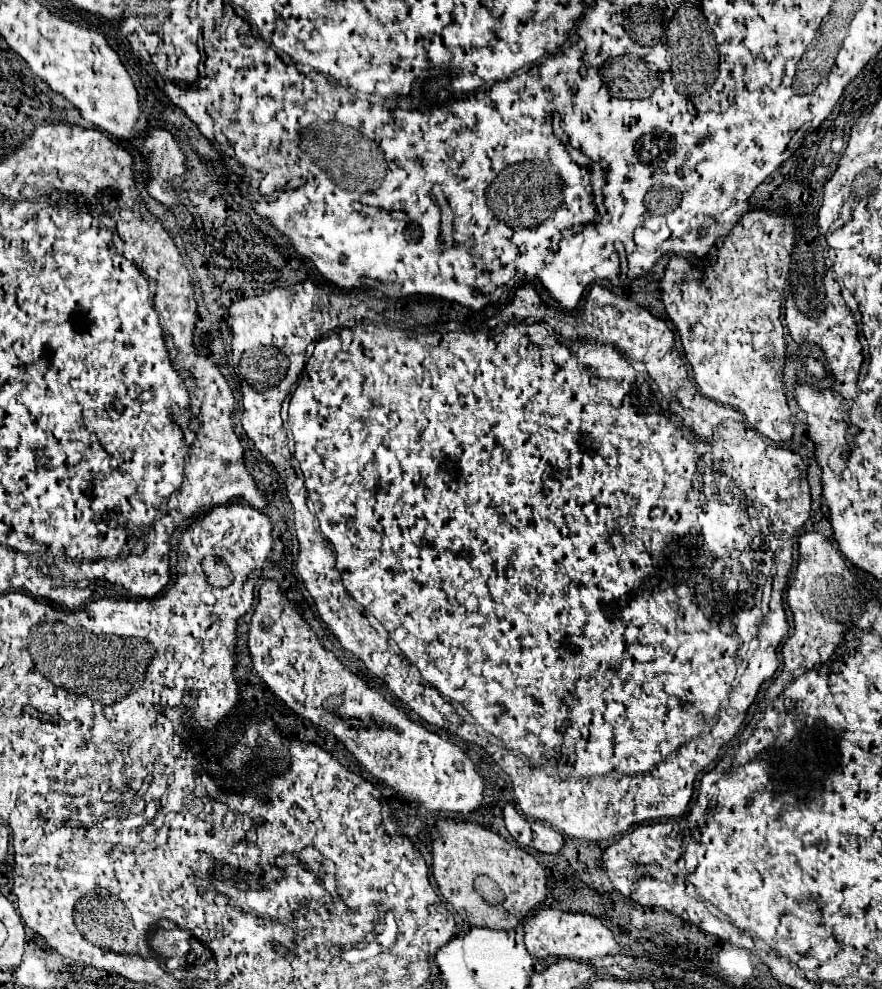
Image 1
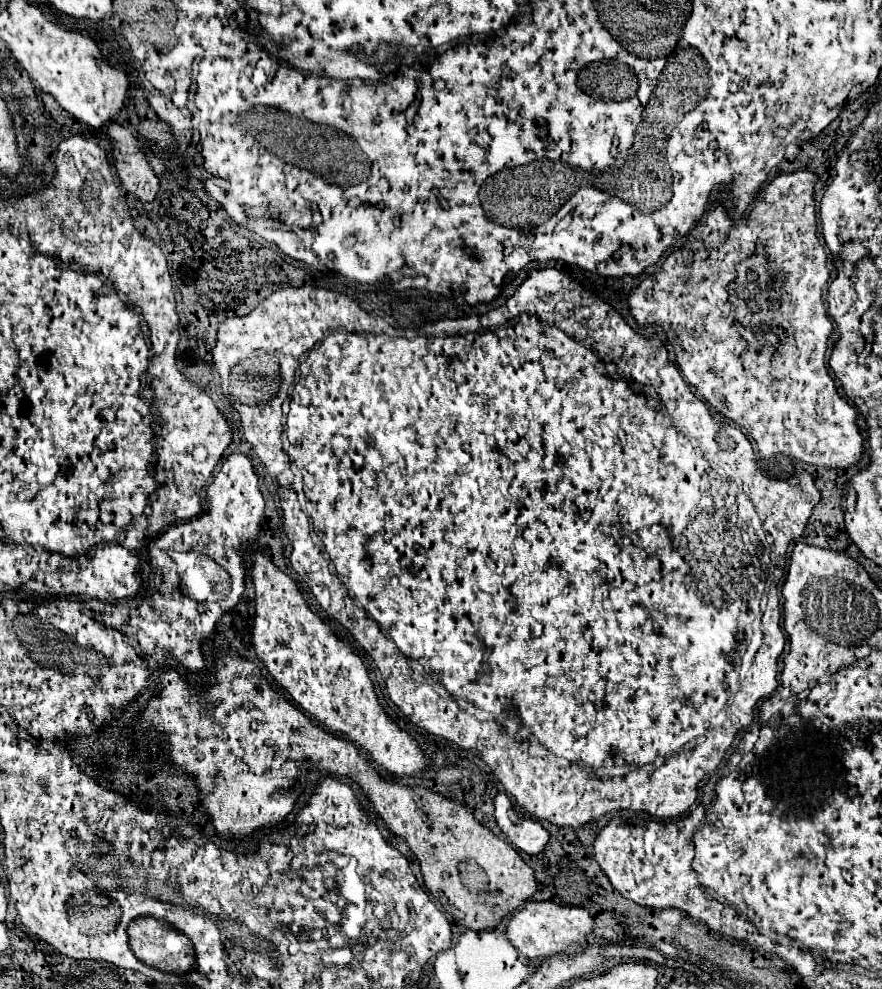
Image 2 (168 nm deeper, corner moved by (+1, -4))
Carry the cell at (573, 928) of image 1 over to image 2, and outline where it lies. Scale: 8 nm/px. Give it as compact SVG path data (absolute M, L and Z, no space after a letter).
M527 901L523 909L511 915L507 923L507 937L513 941L523 957L553 957L561 953L573 953L577 947L585 947L587 935L595 923L583 907L561 907L549 901Z

